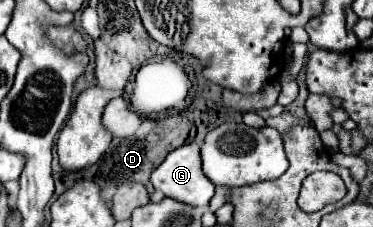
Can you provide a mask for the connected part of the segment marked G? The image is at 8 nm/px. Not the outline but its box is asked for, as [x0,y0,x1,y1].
[152,142,214,208]

